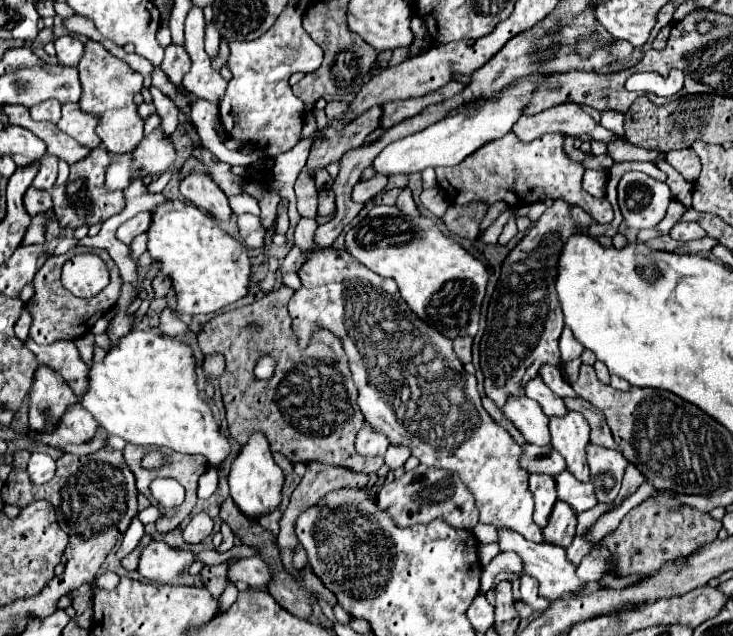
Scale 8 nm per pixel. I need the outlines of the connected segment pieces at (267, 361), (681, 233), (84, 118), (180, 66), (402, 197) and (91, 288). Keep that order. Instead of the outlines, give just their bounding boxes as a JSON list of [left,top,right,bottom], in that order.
[[255,357,275,379],[669,221,707,241],[57,103,101,149],[161,43,191,85],[395,187,419,217],[61,253,109,297]]

